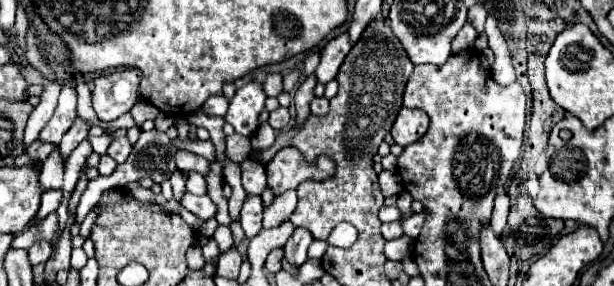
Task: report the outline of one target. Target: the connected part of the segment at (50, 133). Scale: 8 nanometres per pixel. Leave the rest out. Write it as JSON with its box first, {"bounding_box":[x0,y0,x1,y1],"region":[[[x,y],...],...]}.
{"bounding_box":[40,87,78,145],"region":[[[62,87],[60,99],[58,99],[58,107],[56,107],[52,119],[40,131],[40,139],[58,145],[62,135],[76,121],[76,117],[78,117],[78,113],[76,113],[76,91],[74,91],[74,87]]]}

